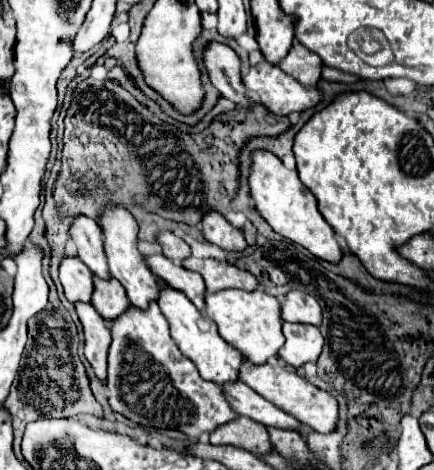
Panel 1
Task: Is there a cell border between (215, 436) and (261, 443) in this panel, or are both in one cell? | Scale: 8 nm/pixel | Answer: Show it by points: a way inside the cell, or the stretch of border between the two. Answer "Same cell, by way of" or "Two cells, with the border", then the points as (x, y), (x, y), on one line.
Same cell, by way of (218, 433)

